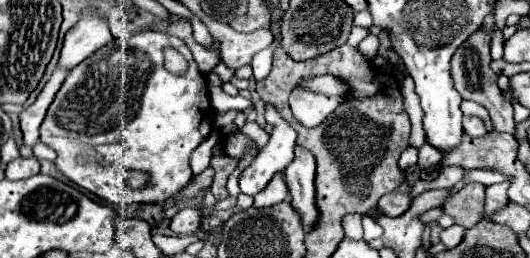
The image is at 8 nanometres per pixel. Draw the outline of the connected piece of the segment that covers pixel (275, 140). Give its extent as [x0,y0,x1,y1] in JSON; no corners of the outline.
[239,105,297,195]

